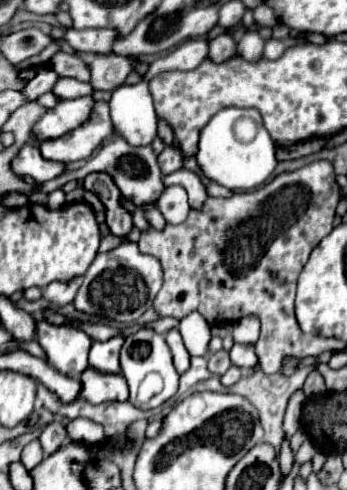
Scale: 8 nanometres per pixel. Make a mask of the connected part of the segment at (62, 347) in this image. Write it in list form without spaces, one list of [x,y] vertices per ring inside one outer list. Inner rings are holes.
[[[39,322],[39,328],[41,328],[39,344],[47,354],[47,362],[65,376],[71,378],[81,376],[81,372],[89,366],[87,354],[93,340],[89,340],[89,336],[85,336],[83,330],[69,324],[55,326]]]

